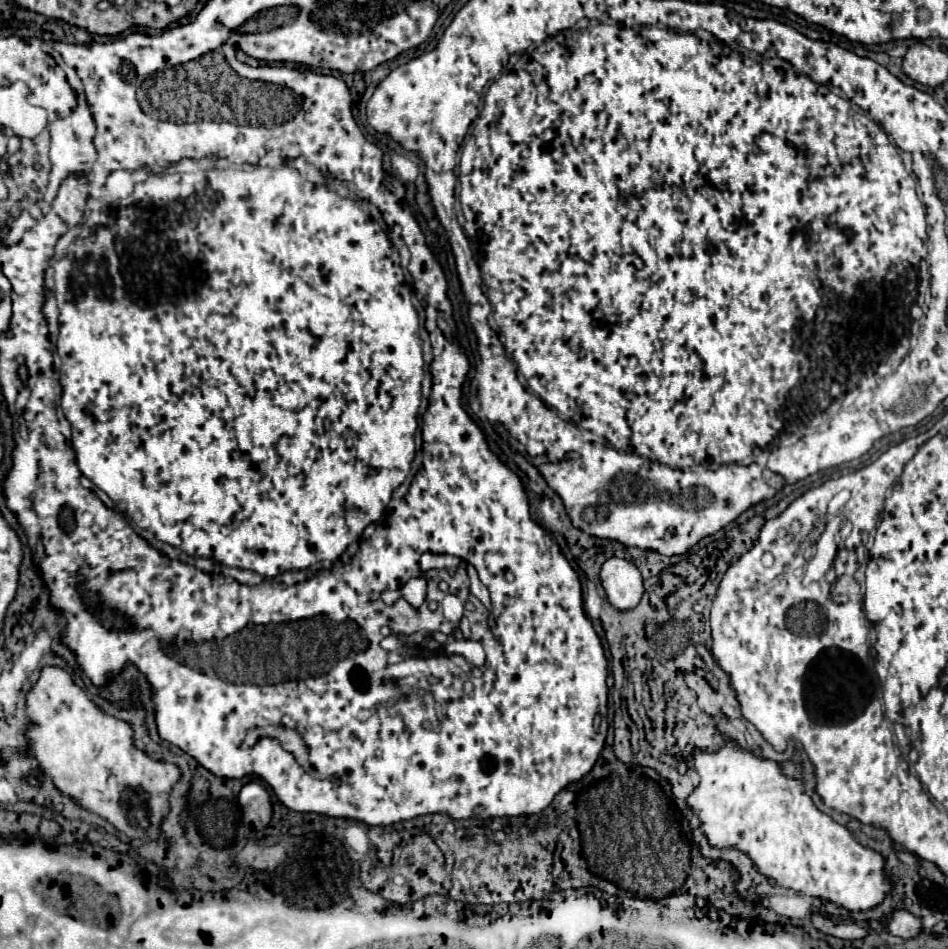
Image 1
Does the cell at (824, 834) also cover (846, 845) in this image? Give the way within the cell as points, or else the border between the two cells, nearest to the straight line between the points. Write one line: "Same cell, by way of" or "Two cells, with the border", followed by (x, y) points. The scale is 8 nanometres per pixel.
Same cell, by way of (832, 848)

